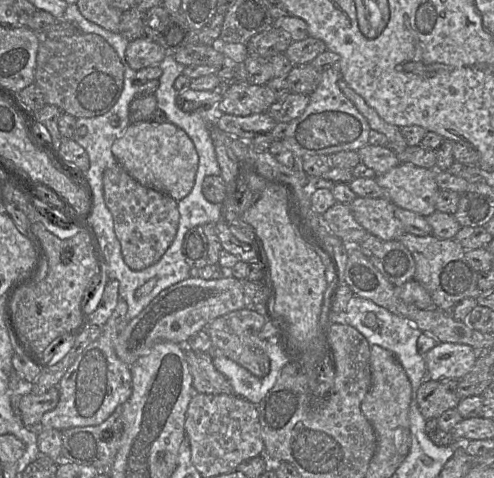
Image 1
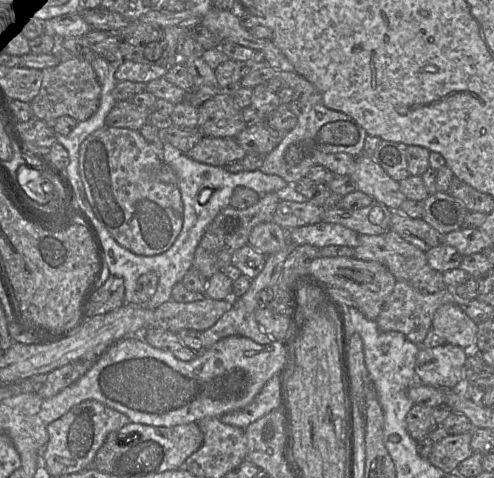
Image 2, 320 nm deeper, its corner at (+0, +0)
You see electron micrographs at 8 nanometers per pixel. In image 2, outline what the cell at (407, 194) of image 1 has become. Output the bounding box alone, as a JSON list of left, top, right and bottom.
[349,154,406,211]

